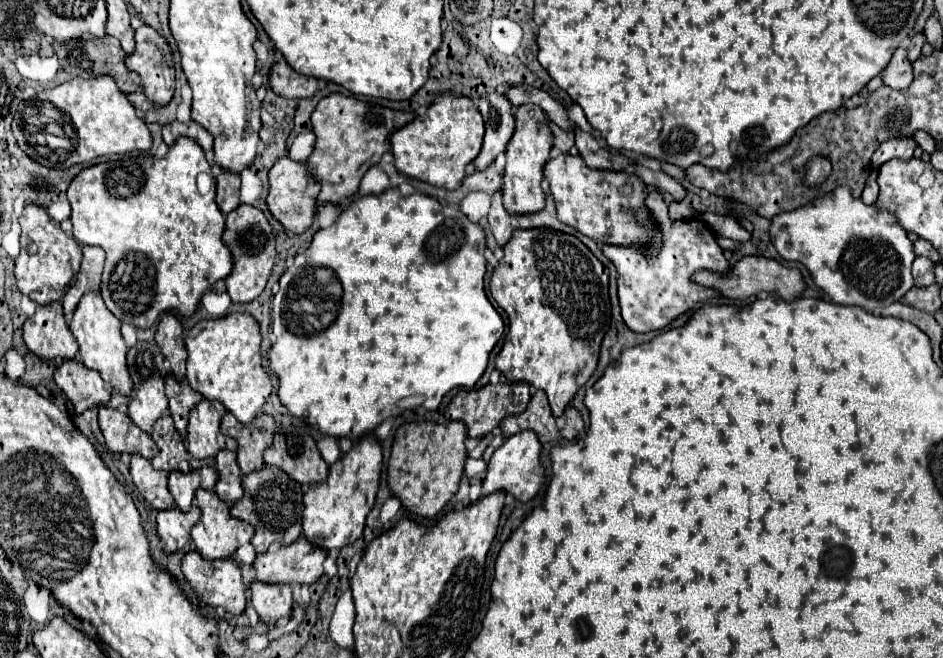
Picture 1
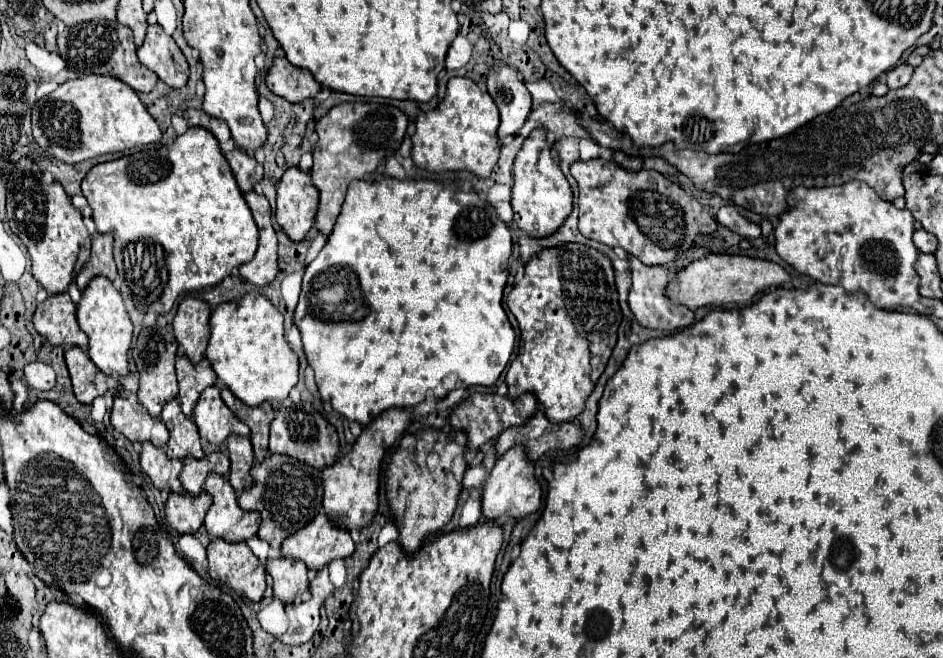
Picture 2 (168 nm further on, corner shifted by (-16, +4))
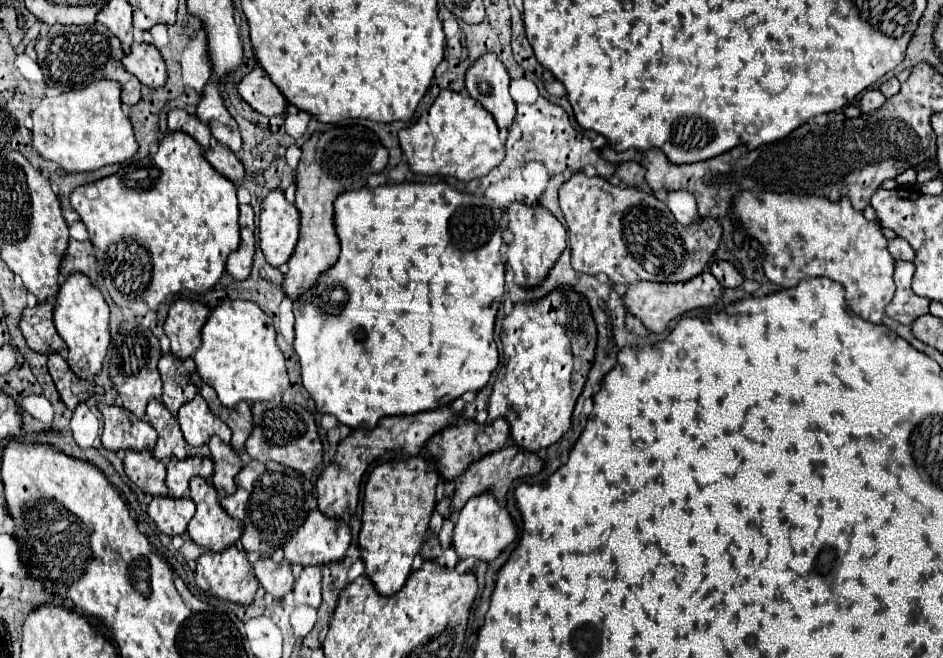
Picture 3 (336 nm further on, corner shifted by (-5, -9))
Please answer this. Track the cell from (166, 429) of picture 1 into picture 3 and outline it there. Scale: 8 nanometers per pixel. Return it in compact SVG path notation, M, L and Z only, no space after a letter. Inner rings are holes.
M149 401L147 403L147 421L155 427L155 431L159 433L159 439L153 447L153 455L167 463L171 457L177 457L177 459L185 459L187 453L185 453L185 439L183 439L183 433L179 429L179 423L175 419L175 415L171 415L165 405L161 401Z

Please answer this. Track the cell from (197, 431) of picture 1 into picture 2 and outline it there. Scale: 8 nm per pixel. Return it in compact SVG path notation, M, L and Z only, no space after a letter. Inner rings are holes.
M210 386L200 394L200 400L194 410L194 422L198 424L200 438L204 444L220 446L232 434L250 436L250 428L242 424L220 398L218 386Z

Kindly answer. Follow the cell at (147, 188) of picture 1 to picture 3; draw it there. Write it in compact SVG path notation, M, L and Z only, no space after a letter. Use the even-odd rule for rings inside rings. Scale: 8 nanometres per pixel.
M167 133L161 143L159 143L159 149L157 153L151 157L151 165L127 165L123 169L119 169L115 175L111 177L105 177L105 179L99 179L95 183L89 183L89 185L81 185L77 187L71 197L69 197L69 203L71 207L79 213L81 221L87 225L87 231L89 231L89 239L91 243L95 245L95 251L97 251L97 263L99 263L99 271L103 275L103 281L105 281L105 287L111 295L111 299L123 307L123 309L129 309L135 317L143 317L149 309L159 309L159 305L167 299L167 297L173 297L177 293L181 293L183 289L189 289L193 293L207 293L223 275L225 271L225 261L229 257L231 251L235 251L239 247L239 209L237 209L237 195L235 195L235 183L229 181L227 177L221 177L213 167L211 163L203 157L203 151L201 151L201 145L191 137L191 135L185 135L185 133Z

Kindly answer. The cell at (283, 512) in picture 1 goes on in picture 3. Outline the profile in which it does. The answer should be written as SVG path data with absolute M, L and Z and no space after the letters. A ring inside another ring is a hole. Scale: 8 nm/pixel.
M249 461L235 477L235 487L233 495L221 499L221 507L231 517L243 521L245 527L239 539L243 549L247 553L255 551L261 557L271 557L279 547L283 547L303 525L309 511L317 507L311 481L303 473L275 461Z

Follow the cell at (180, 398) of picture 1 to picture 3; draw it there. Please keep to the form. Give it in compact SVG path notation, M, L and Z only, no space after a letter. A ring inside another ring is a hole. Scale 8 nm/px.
M171 353L161 355L159 359L159 375L163 381L163 405L177 415L179 407L189 403L197 395L197 387L191 383L191 373L195 371L193 359L179 359Z

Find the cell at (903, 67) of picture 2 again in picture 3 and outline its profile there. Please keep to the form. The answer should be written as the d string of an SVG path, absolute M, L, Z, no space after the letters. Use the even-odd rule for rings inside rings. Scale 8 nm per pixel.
M865 91L865 95L859 101L859 109L861 113L871 113L879 109L883 103L885 103L885 97L881 95L881 91Z

